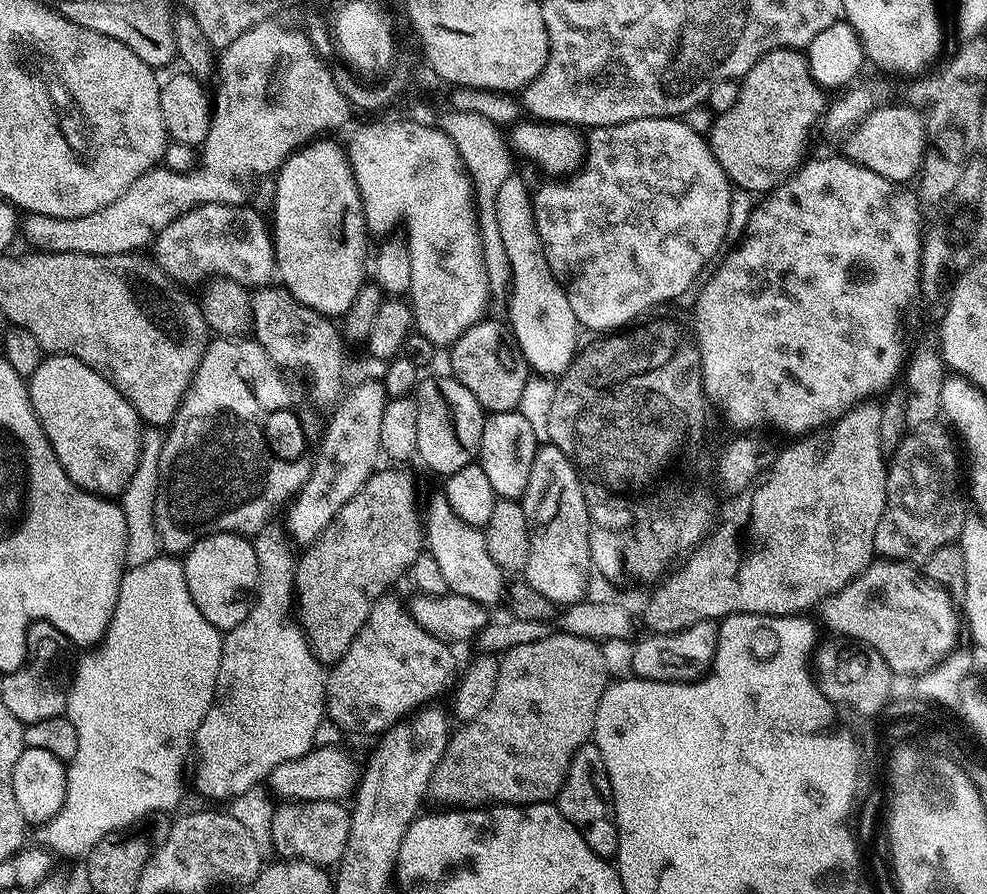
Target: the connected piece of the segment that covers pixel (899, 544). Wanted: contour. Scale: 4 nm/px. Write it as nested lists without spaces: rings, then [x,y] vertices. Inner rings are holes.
[[[937,422],[909,431],[891,453],[887,461],[886,506],[874,534],[877,557],[920,566],[929,560],[936,550],[942,550],[947,544],[959,541],[964,525],[970,520],[970,500],[962,479],[962,456],[959,451],[956,453],[956,446],[958,450],[953,433],[943,423]]]

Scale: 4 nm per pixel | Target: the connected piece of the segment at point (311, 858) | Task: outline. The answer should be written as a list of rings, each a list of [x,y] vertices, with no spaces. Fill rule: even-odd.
[[[306,801],[281,803],[272,814],[272,842],[277,857],[311,862],[317,866],[335,865],[344,853],[344,839],[350,834],[350,812],[339,803]]]

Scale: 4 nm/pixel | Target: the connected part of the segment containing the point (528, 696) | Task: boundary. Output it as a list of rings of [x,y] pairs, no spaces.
[[[556,630],[538,642],[514,646],[499,657],[498,686],[490,706],[449,735],[448,745],[432,775],[431,799],[460,810],[485,806],[523,806],[555,801],[568,777],[574,754],[592,740],[594,714],[610,683],[608,660],[599,643]]]

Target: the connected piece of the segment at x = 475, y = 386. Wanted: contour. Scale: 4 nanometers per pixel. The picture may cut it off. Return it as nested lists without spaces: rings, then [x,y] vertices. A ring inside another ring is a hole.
[[[481,319],[480,323],[470,326],[470,330],[463,332],[450,345],[450,372],[455,380],[466,386],[466,390],[470,390],[470,394],[474,394],[474,398],[478,398],[485,413],[515,411],[528,379],[528,368],[515,348],[509,325],[488,319]]]

